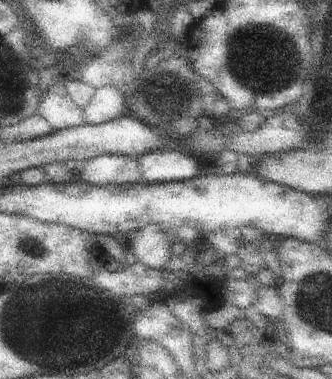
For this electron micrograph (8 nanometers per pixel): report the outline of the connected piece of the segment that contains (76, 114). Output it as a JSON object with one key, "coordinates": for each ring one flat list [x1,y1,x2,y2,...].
{"coordinates":[[62,80,49,89,37,111,47,119,54,132,84,124,83,109,68,95]]}

